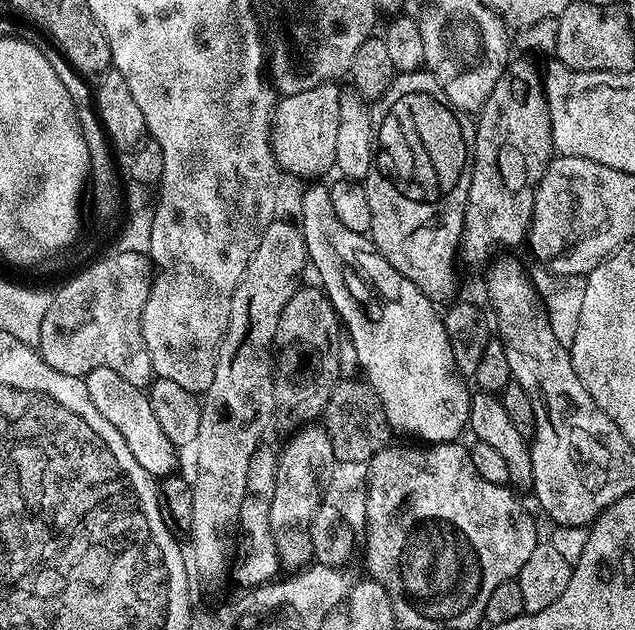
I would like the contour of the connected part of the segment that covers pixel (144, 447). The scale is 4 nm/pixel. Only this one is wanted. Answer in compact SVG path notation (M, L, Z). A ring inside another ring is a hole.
M97 367L89 371L83 378L85 387L89 391L89 400L93 402L93 407L97 407L100 415L113 423L117 431L121 431L121 439L129 446L129 452L133 454L133 459L145 467L145 471L153 479L162 479L172 476L175 469L175 453L177 446L169 443L169 438L165 436L165 431L157 424L157 419L153 416L153 407L149 407L149 399L146 392L126 379L121 379L117 371L109 371L109 367Z

